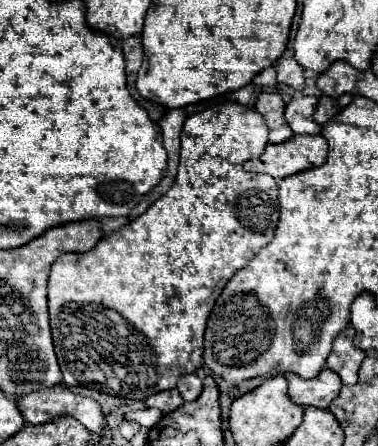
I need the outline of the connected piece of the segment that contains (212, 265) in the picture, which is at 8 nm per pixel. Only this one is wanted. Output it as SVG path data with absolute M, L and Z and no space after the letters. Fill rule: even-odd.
M221 103L221 105L209 107L201 113L191 115L185 121L183 133L181 133L181 159L179 159L179 171L177 171L173 187L163 197L159 197L147 209L145 215L137 217L129 225L111 233L109 237L103 237L91 251L75 253L75 255L71 253L59 255L59 259L51 267L51 277L49 277L49 315L51 315L51 333L53 333L55 353L57 353L63 381L67 387L83 385L83 387L91 387L107 395L145 401L153 393L175 389L175 383L181 375L195 373L195 369L203 365L203 333L205 333L205 323L213 309L215 299L221 295L225 283L235 275L235 271L245 267L249 259L253 259L259 253L259 249L263 249L273 239L275 229L277 229L279 199L277 199L275 179L269 175L261 175L261 173L247 173L243 169L243 163L263 155L265 147L267 147L267 125L265 125L265 119L257 111L245 109L237 103ZM147 353L153 365L143 365L147 361Z

